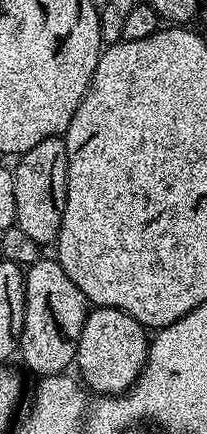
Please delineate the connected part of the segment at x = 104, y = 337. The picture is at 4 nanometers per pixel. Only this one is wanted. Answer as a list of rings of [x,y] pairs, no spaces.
[[[91,308],[86,314],[84,331],[78,344],[77,376],[91,394],[125,393],[134,386],[136,379],[142,374],[147,348],[147,330],[136,319],[132,319],[132,315],[119,309]]]

